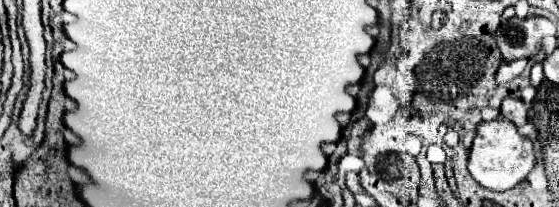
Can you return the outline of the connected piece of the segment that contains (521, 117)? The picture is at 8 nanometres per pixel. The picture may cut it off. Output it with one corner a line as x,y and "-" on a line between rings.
506,98
506,100
502,102
500,112
502,112
502,116
504,116
506,120
510,120
510,122
516,124
516,126
522,126
522,124
528,122
526,104
524,104
522,100
518,100
518,98

